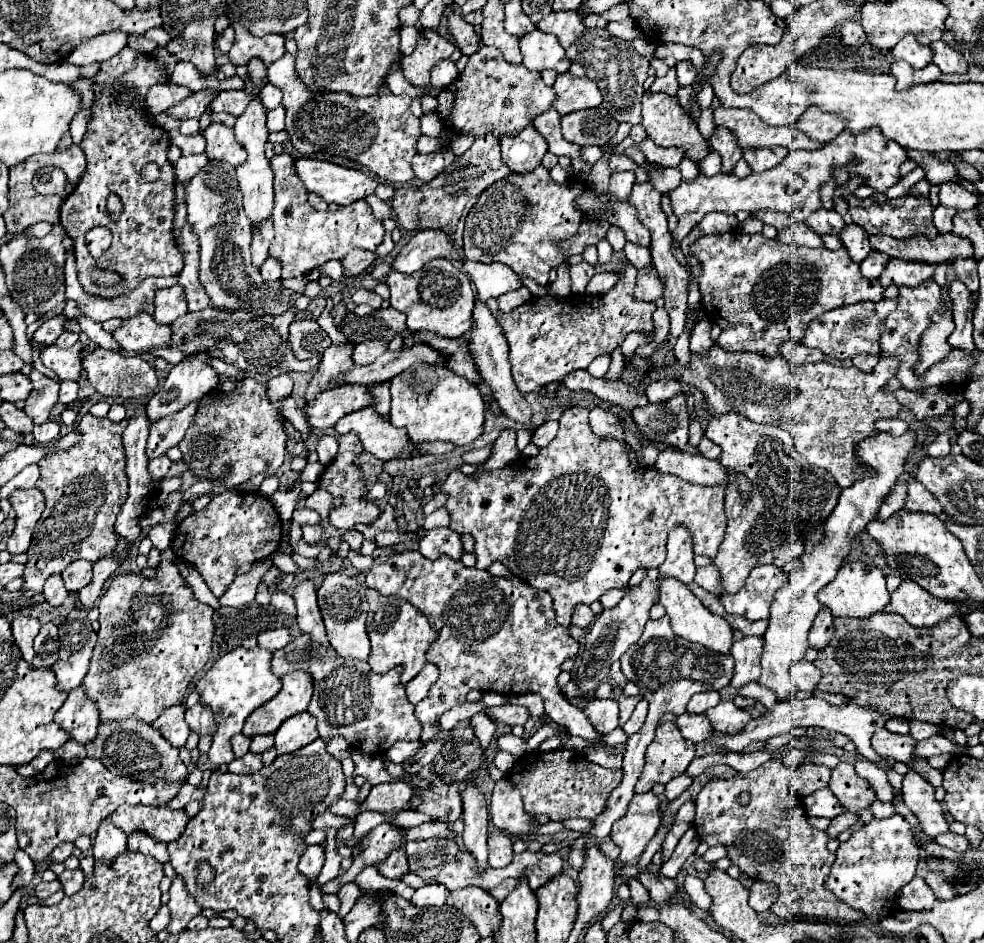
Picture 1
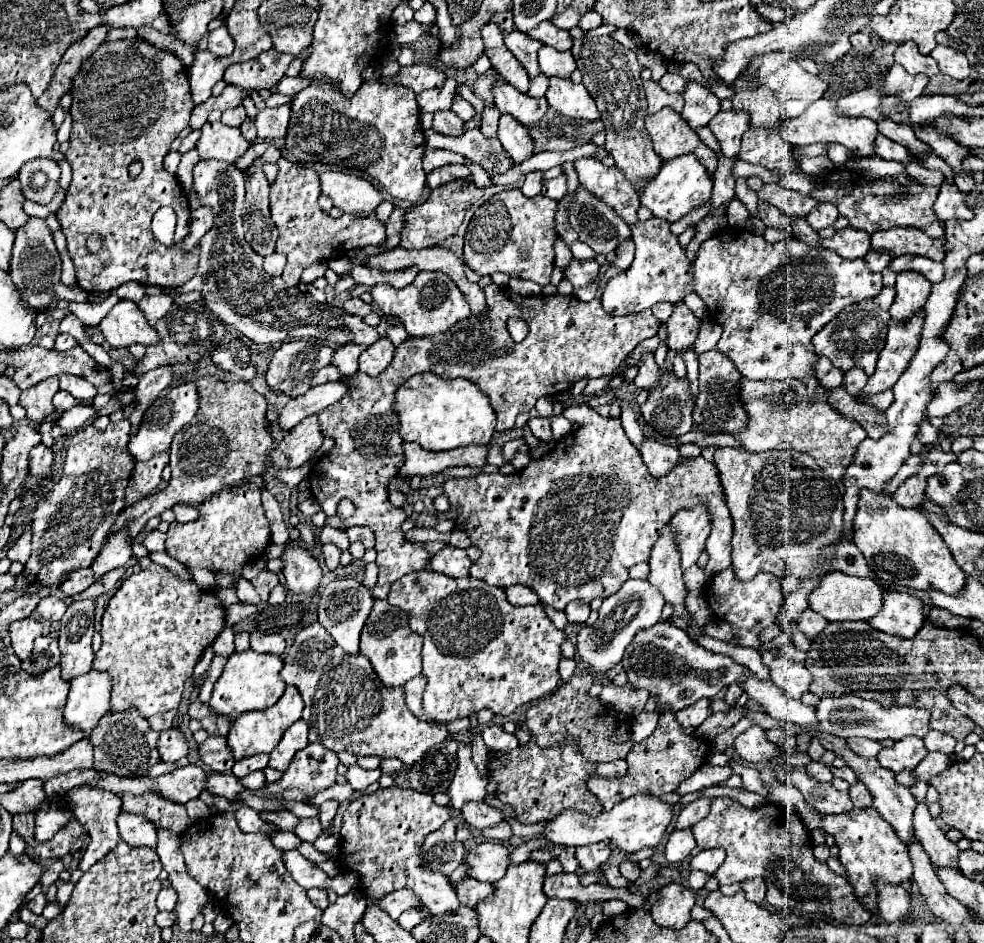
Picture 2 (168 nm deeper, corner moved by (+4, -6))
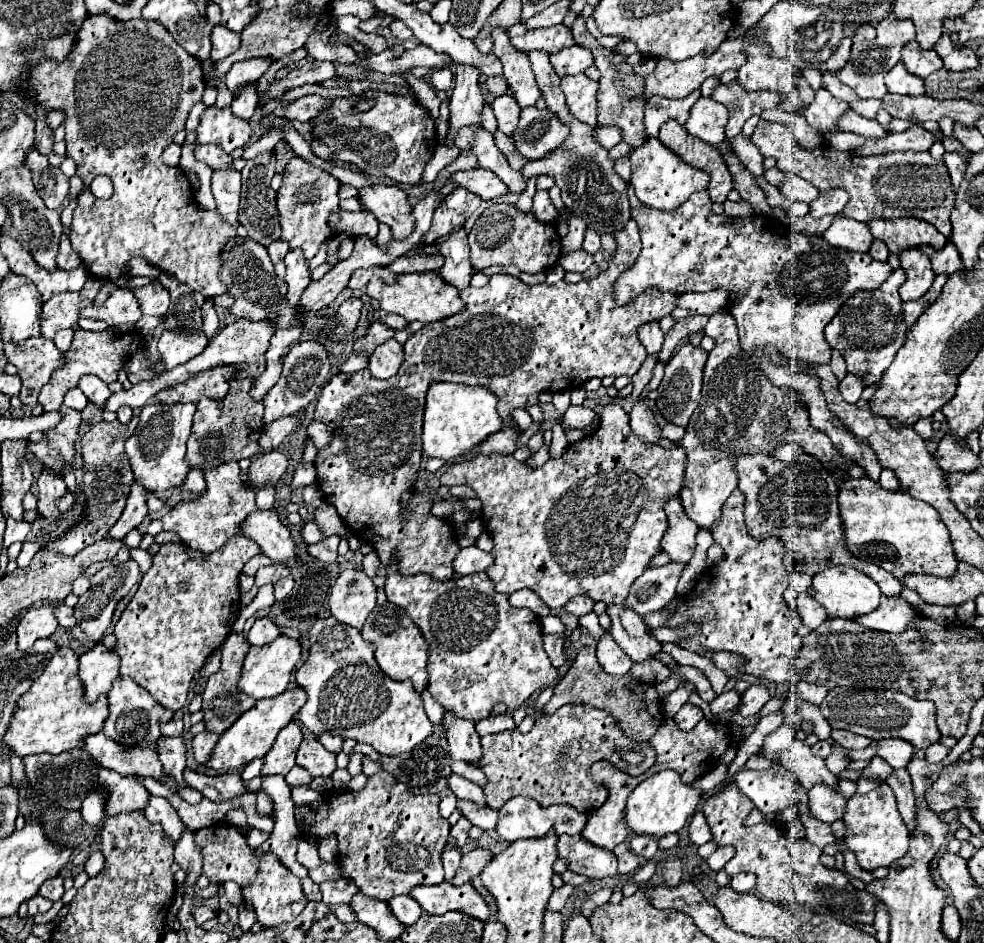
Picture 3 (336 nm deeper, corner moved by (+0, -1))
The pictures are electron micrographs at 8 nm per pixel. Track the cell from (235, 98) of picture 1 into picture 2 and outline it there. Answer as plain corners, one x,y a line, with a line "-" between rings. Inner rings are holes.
236,106
236,108
230,108
230,110
222,112
222,122
226,126
240,126
244,120
246,120
244,106

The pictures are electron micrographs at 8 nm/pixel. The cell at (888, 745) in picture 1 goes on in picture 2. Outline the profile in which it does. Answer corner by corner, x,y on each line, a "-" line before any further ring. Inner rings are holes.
848,738
848,746
852,752
860,754
862,758
876,758
878,752
882,750
880,742
874,742
868,738

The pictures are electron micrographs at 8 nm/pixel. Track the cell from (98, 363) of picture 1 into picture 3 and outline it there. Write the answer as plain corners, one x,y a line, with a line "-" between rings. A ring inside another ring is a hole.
30,337
22,345
6,343
4,353
8,361
16,365
22,379
22,403
34,407
44,381
48,381
52,371
64,365
64,353
54,345
54,341
44,337

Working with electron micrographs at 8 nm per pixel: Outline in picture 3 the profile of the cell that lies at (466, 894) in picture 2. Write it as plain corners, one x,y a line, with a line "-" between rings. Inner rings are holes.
446,847
444,853
442,853
442,863
444,863
444,871
446,871
446,881
448,883
452,883
456,871
460,869
460,857
462,857
462,853
456,847

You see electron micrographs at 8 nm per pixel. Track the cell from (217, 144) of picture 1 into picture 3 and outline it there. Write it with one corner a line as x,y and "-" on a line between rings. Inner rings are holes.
208,107
200,119
196,135
200,145
218,145
230,155
234,149
244,147
250,141
252,129
248,121
232,115
230,107

